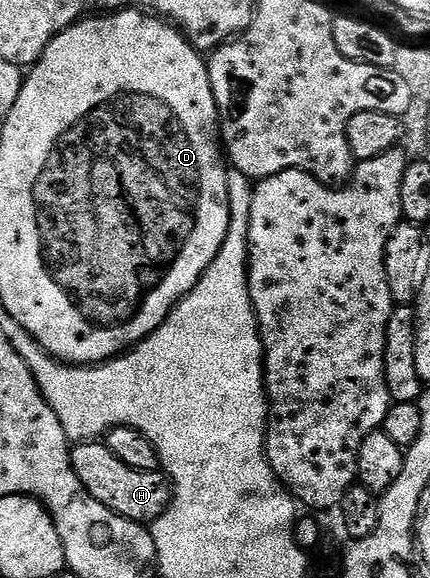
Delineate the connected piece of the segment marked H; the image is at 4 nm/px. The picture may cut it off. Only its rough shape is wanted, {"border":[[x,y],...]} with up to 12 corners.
{"border":[[105,441],[79,442],[70,459],[104,508],[152,524],[169,509],[172,483],[128,468]]}

